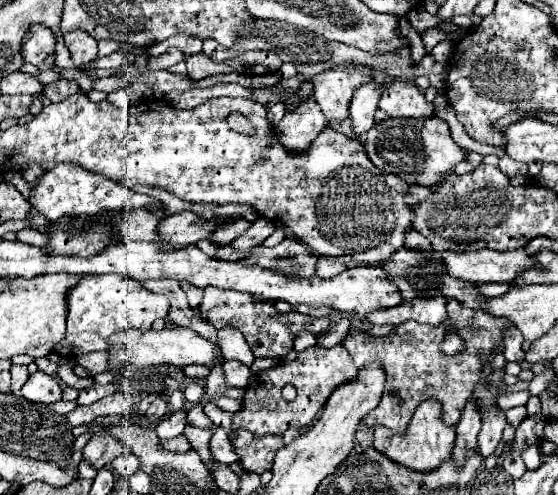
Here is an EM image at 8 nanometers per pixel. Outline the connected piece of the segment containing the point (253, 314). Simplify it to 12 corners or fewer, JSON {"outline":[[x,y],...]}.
{"outline":[[204,288],[202,318],[244,334],[252,354],[284,358],[302,330],[320,336],[330,316],[272,306],[250,294]]}

